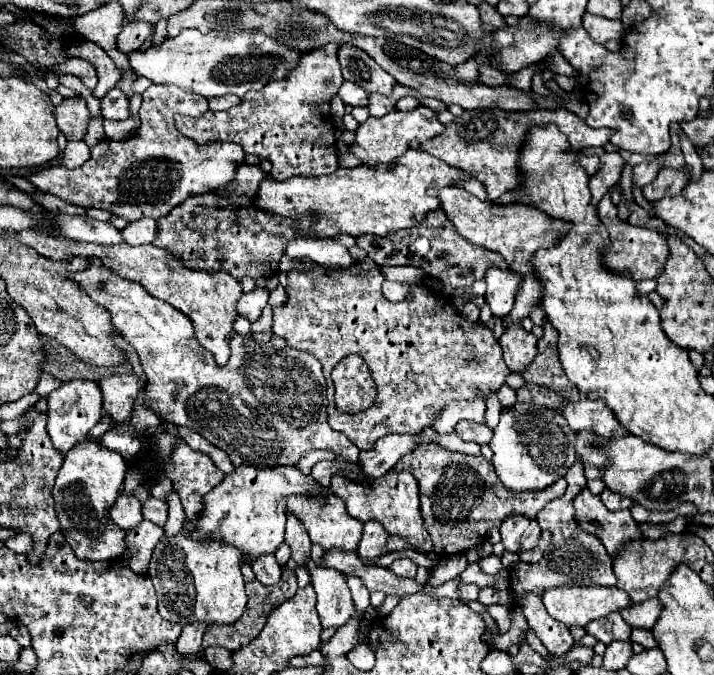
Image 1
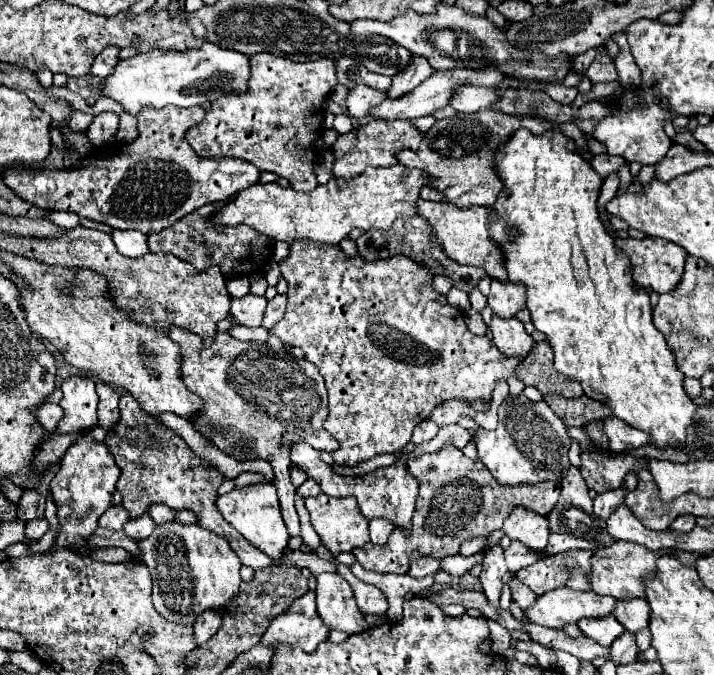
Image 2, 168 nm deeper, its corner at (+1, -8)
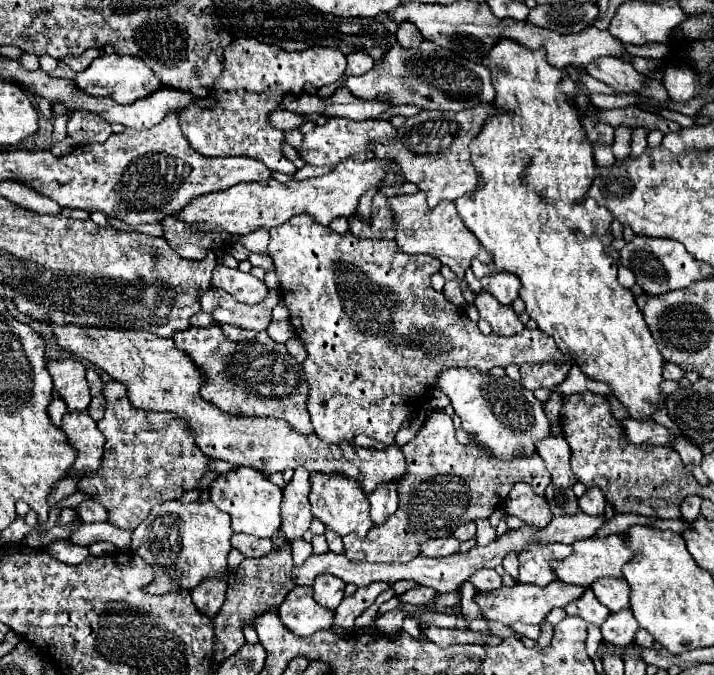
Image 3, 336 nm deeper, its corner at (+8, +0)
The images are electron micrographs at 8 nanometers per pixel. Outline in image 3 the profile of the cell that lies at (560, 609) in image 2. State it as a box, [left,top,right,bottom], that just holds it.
[475,580,585,626]

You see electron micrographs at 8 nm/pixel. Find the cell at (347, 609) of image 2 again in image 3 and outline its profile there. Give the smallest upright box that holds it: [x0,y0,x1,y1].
[313,574,345,610]

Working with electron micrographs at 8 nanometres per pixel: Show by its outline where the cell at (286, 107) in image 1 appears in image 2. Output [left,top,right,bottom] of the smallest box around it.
[186,52,338,192]

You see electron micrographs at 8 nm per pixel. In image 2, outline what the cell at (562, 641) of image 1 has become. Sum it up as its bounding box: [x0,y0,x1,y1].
[508,576,536,610]

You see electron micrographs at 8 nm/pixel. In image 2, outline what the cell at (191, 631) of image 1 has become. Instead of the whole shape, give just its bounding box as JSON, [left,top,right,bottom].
[194,610,222,644]

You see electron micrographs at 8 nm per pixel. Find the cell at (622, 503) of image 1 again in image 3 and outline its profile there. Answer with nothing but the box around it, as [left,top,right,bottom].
[579,488,605,514]

